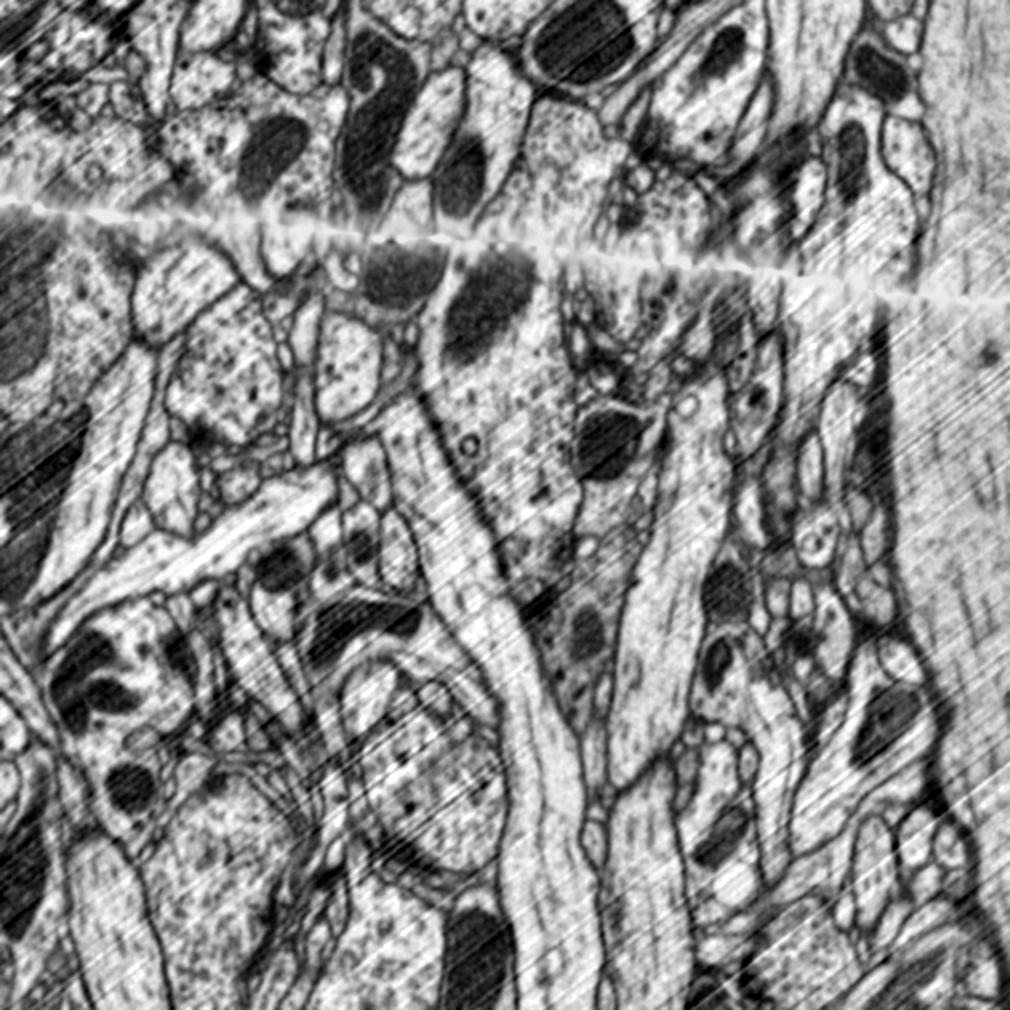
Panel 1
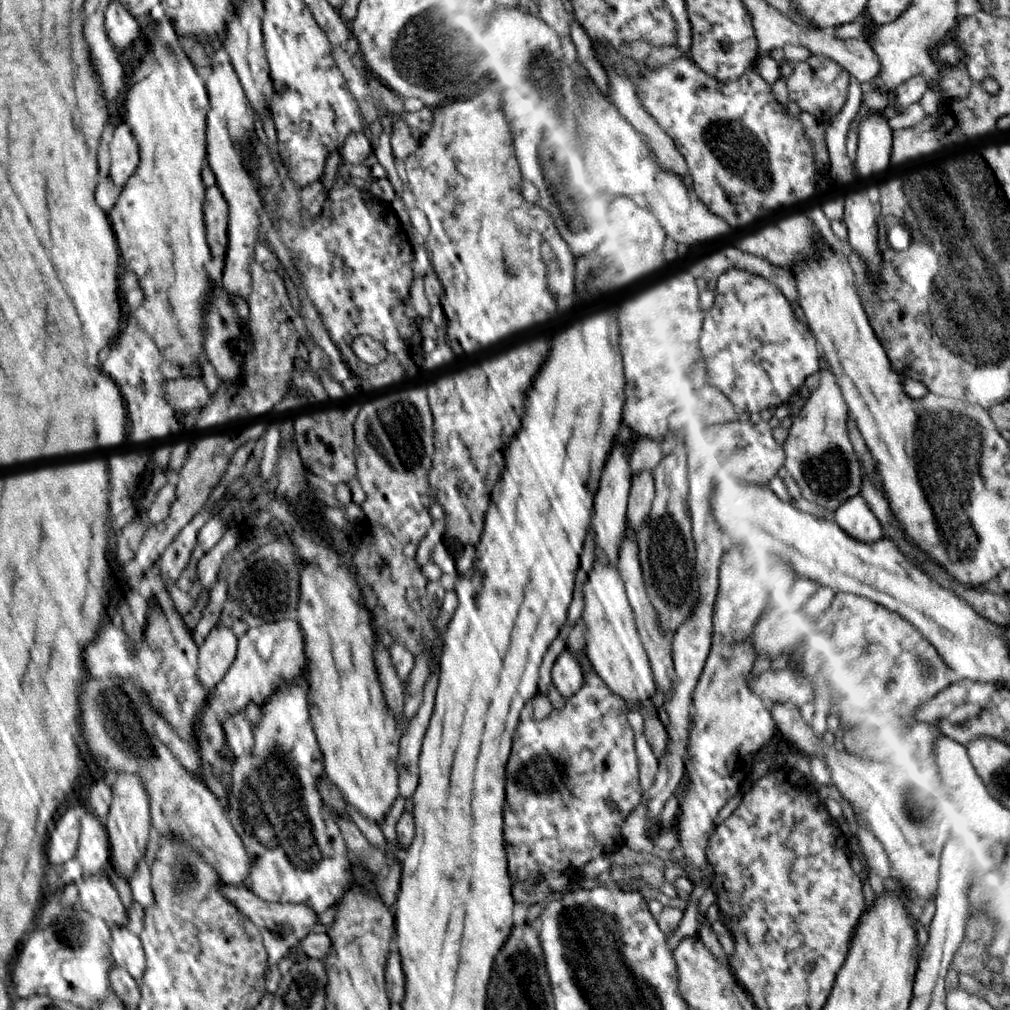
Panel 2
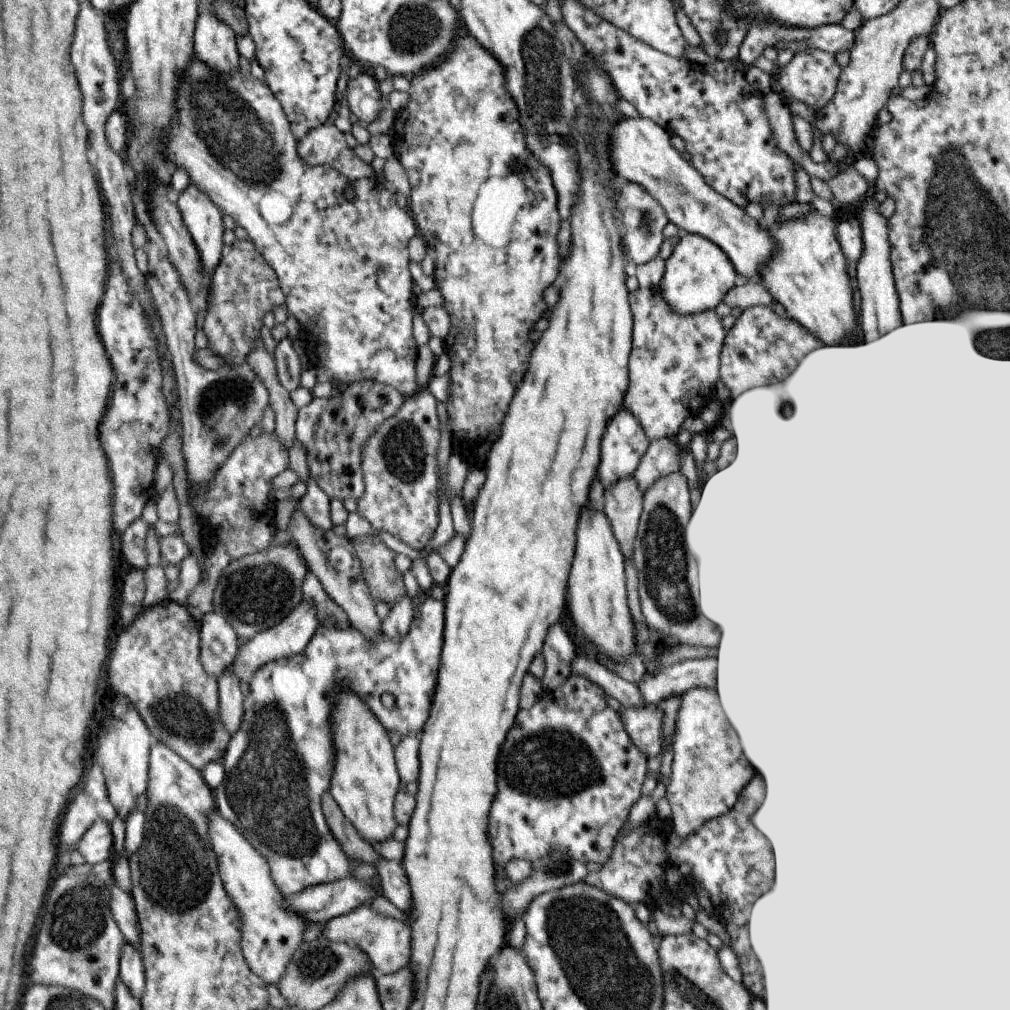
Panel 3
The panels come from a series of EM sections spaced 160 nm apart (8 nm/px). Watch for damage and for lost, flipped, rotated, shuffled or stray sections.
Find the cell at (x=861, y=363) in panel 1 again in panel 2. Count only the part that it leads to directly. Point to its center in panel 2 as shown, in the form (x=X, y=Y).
(x=184, y=394)

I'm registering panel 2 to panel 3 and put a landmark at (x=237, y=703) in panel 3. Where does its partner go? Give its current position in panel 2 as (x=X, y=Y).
(x=239, y=702)

